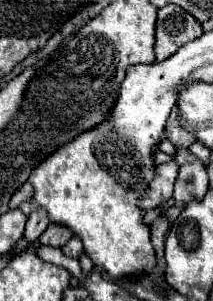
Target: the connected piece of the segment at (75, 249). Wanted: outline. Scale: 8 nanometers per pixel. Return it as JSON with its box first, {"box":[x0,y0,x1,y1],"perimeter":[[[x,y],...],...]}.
{"box":[62,237,82,259],"perimeter":[[[72,237],[72,239],[62,247],[62,251],[64,251],[66,257],[70,257],[70,259],[78,259],[80,253],[82,253],[82,245],[80,245],[80,241],[76,241],[76,237]]]}

